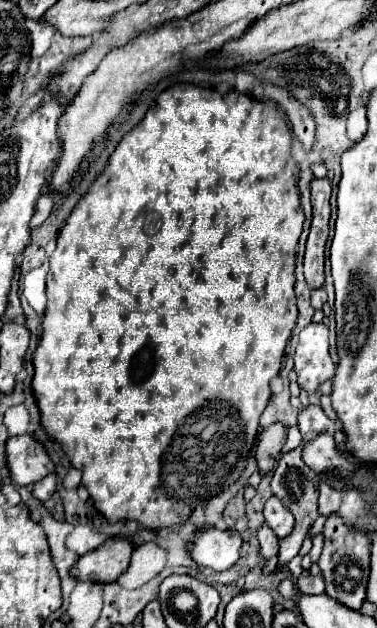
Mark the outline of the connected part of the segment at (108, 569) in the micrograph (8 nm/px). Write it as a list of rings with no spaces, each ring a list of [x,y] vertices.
[[[109,538],[93,552],[81,556],[73,566],[71,574],[79,580],[93,580],[93,582],[115,582],[123,570],[127,570],[131,562],[131,554],[135,546],[127,538]]]

